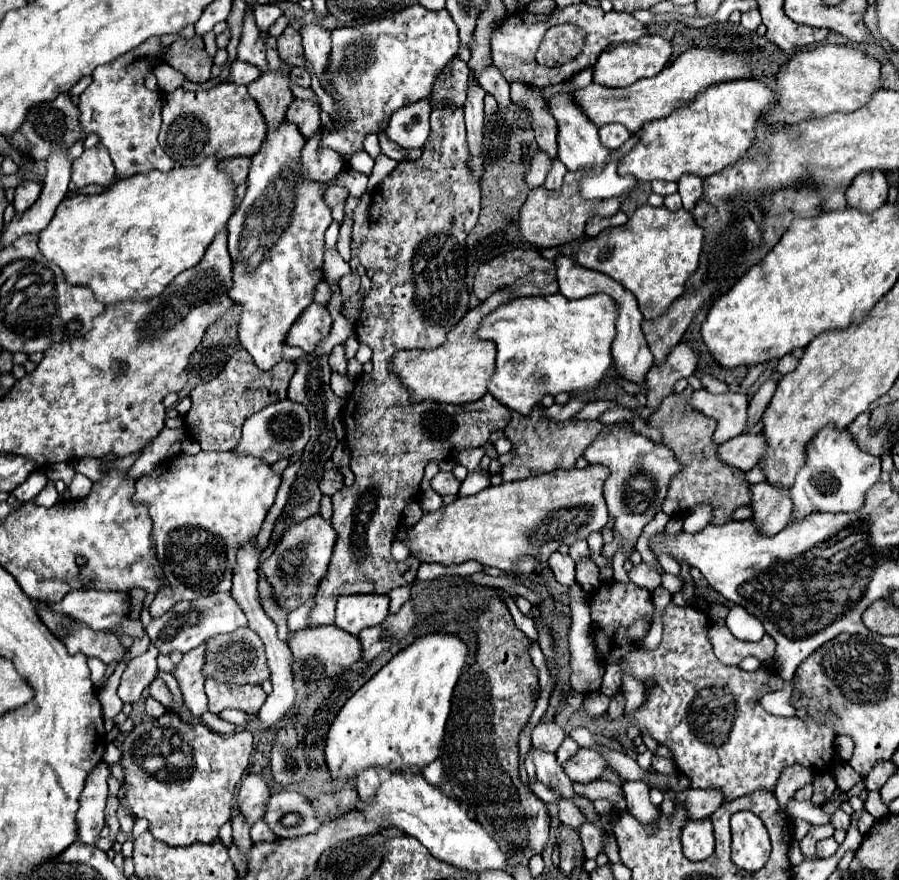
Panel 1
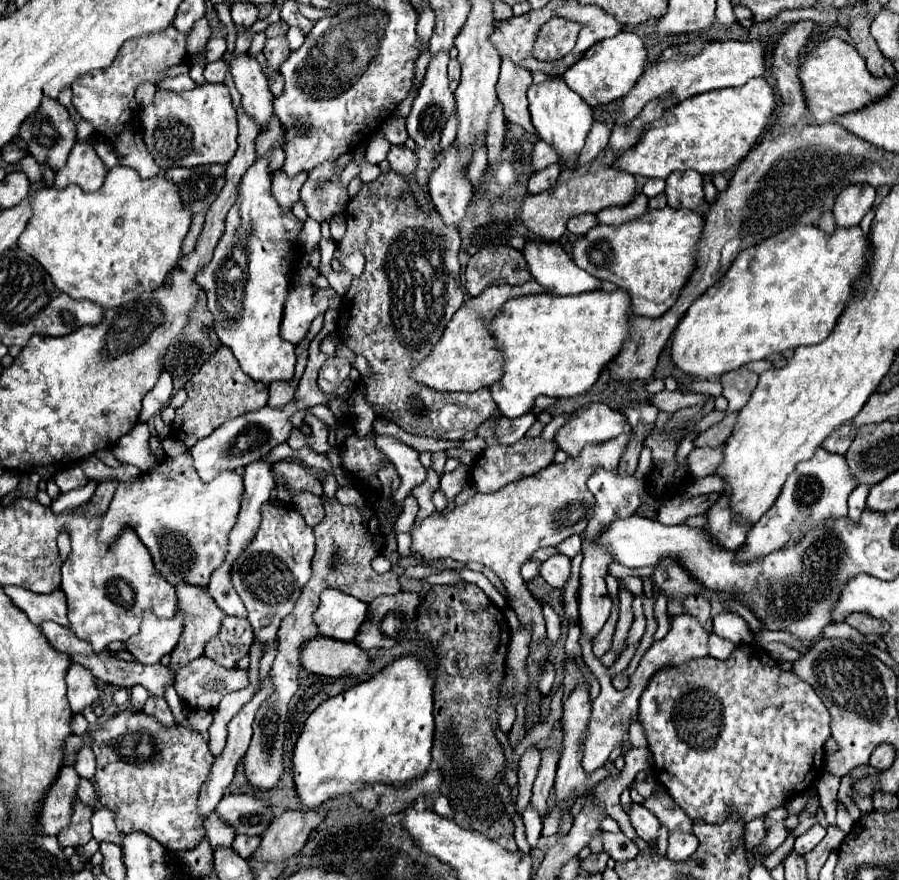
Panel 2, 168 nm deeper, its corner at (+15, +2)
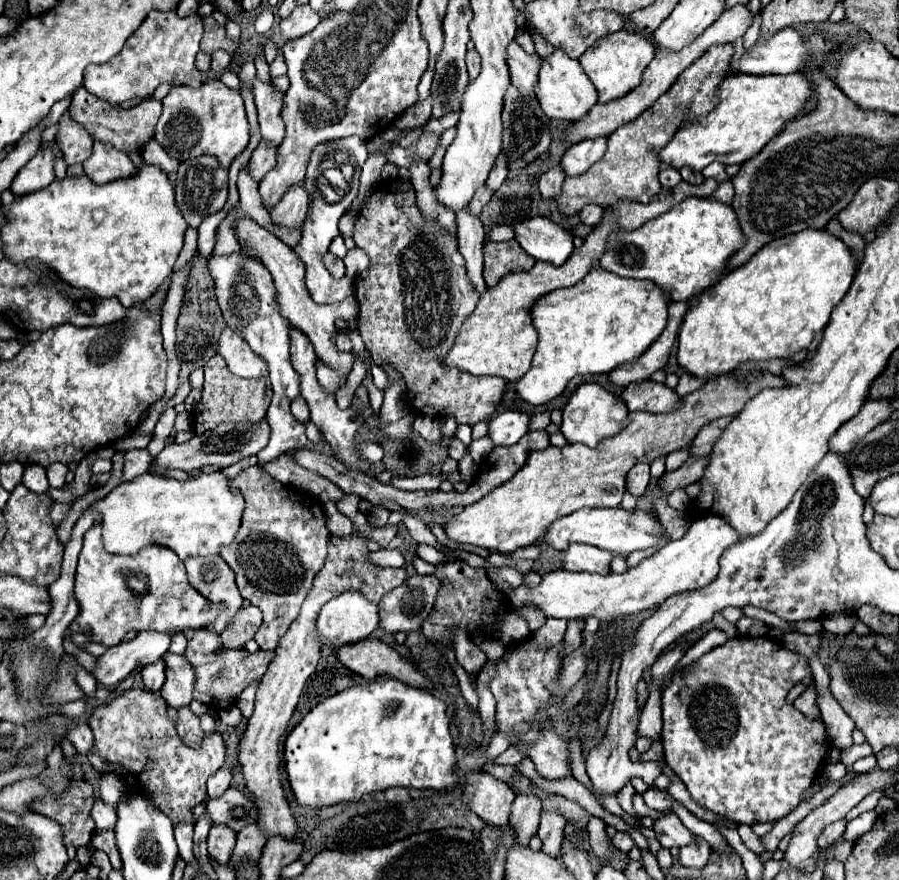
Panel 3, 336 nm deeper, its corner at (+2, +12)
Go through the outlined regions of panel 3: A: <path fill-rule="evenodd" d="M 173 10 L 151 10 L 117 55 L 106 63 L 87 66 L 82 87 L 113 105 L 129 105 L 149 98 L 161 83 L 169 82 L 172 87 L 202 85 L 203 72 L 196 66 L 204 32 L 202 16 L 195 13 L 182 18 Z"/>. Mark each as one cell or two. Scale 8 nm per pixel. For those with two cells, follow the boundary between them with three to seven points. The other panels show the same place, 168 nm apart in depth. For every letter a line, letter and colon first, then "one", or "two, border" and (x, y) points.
A: one

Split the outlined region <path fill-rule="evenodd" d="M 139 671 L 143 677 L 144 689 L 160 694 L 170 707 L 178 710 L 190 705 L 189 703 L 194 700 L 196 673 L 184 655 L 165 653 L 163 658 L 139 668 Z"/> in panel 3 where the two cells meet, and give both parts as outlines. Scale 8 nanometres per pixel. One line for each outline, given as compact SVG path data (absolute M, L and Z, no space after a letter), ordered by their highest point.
M165 653L166 680L160 691L166 704L175 709L190 705L194 700L196 673L184 655Z
M160 658L149 665L139 668L141 677L143 677L144 689L153 691L153 693L160 694L161 689L164 687L166 680L166 664Z

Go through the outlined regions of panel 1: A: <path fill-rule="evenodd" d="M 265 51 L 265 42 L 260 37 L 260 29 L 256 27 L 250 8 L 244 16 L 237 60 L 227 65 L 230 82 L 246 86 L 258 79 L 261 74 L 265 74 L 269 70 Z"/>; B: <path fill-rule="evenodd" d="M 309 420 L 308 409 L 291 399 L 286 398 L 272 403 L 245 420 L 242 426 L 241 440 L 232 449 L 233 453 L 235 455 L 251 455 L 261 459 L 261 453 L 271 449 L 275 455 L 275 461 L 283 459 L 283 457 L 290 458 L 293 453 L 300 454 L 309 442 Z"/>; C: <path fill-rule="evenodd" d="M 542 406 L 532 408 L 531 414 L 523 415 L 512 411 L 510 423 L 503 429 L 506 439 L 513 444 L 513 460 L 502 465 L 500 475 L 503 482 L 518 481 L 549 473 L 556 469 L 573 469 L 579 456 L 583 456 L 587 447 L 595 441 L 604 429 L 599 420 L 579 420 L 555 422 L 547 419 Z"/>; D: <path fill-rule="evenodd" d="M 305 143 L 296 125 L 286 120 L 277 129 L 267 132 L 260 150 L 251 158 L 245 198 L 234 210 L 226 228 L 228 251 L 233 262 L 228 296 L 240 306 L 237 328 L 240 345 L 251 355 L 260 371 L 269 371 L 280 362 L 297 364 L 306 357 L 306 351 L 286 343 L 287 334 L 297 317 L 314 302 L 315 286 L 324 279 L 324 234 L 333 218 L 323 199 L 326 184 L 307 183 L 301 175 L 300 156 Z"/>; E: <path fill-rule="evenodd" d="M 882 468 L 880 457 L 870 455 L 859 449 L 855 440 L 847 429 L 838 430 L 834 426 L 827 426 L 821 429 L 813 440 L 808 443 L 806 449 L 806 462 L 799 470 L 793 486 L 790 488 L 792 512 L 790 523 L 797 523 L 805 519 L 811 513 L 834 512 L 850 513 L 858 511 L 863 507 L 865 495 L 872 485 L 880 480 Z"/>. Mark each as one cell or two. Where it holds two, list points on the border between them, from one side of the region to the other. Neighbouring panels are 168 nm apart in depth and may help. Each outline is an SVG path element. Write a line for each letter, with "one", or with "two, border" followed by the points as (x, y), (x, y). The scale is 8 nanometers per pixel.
A: two, border (237, 60), (253, 64), (261, 73)
B: one
C: one
D: one
E: one

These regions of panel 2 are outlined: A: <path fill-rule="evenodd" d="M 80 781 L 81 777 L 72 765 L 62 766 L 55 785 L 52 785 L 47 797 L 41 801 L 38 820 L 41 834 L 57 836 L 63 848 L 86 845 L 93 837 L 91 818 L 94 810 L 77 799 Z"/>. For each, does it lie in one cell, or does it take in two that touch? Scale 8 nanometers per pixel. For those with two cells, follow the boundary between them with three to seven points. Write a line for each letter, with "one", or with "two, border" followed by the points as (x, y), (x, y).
A: two, border (76, 797), (73, 801), (71, 821), (56, 835)

